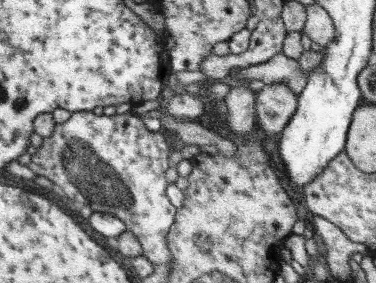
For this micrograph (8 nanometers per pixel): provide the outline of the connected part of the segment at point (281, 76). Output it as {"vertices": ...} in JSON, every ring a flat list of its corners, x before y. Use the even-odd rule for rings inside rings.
{"vertices":[[283,52,266,62,241,68,237,75,230,75,231,83,260,80,264,84,285,83,294,94,300,94,306,86,308,71,302,71,296,59,286,56]]}

